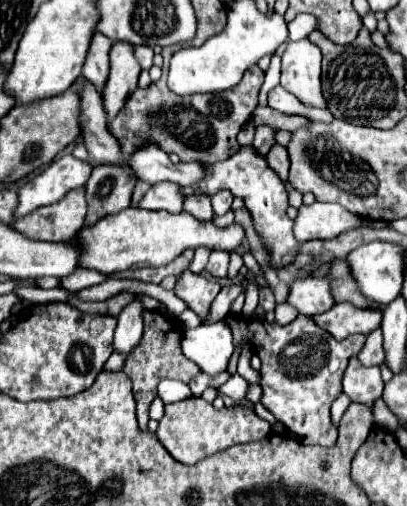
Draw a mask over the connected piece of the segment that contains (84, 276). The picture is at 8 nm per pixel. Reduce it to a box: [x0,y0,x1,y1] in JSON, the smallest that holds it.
[61,270,109,290]

